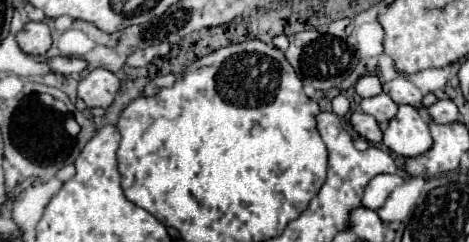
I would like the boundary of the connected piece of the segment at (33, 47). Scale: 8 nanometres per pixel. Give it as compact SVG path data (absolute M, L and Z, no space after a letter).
M30 21L16 35L16 41L18 41L18 45L20 45L20 49L24 53L28 53L28 55L44 55L52 45L50 27L46 23Z

